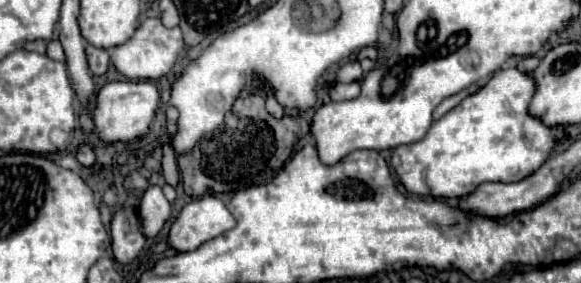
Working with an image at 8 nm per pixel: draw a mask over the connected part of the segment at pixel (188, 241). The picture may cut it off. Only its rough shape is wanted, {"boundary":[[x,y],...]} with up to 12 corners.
{"boundary":[[215,195],[183,207],[169,245],[195,251],[235,227],[235,217]]}

